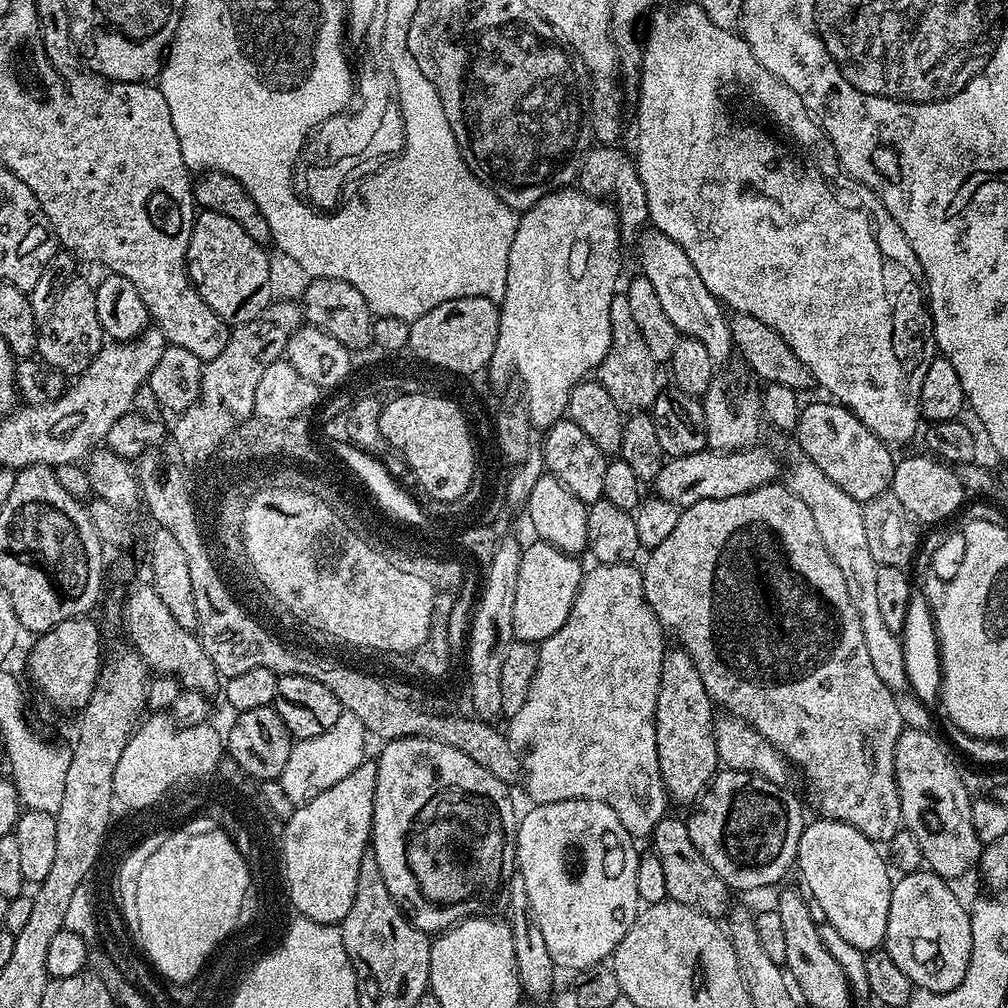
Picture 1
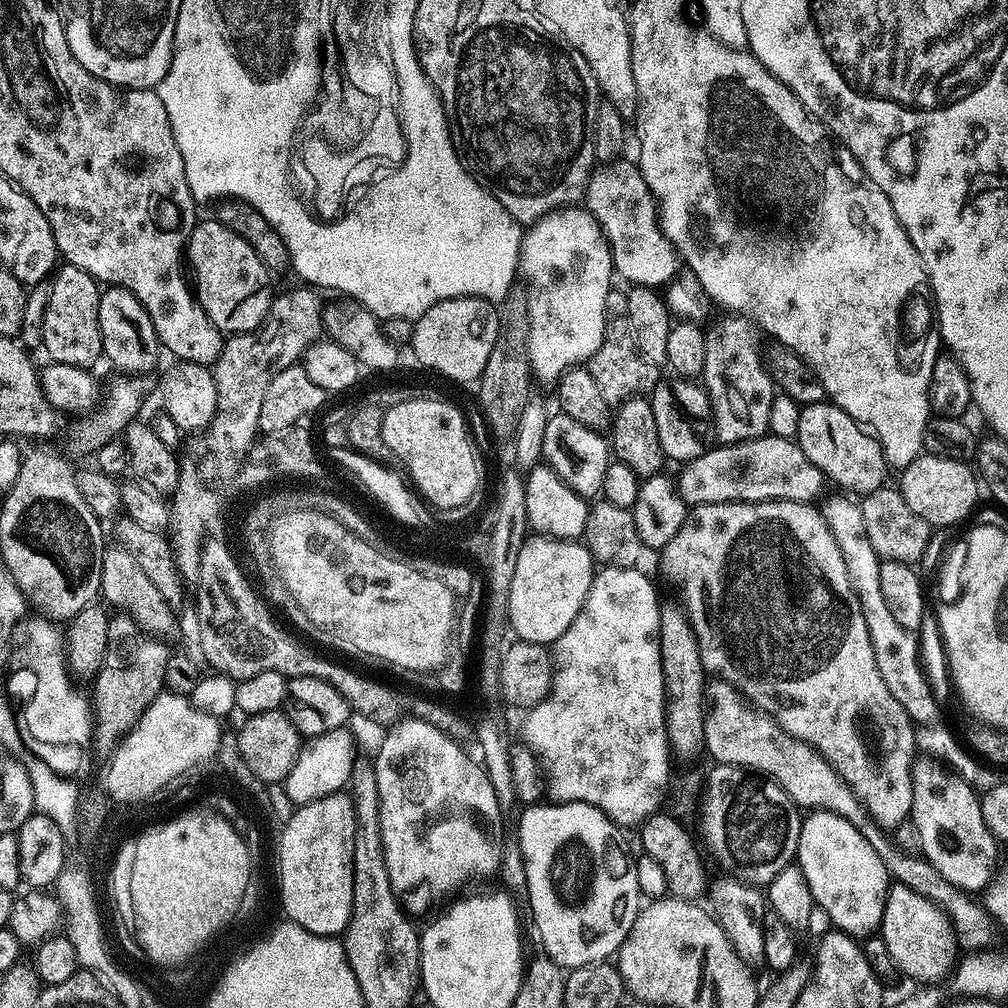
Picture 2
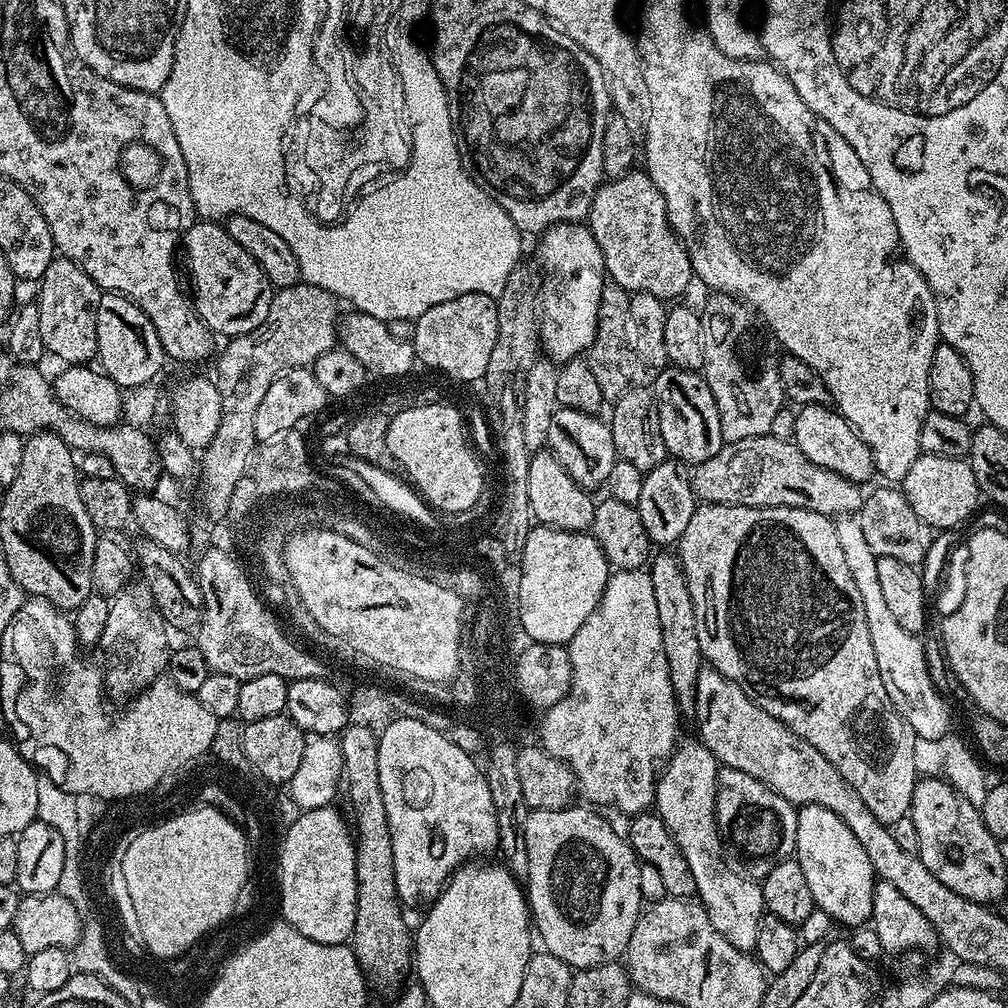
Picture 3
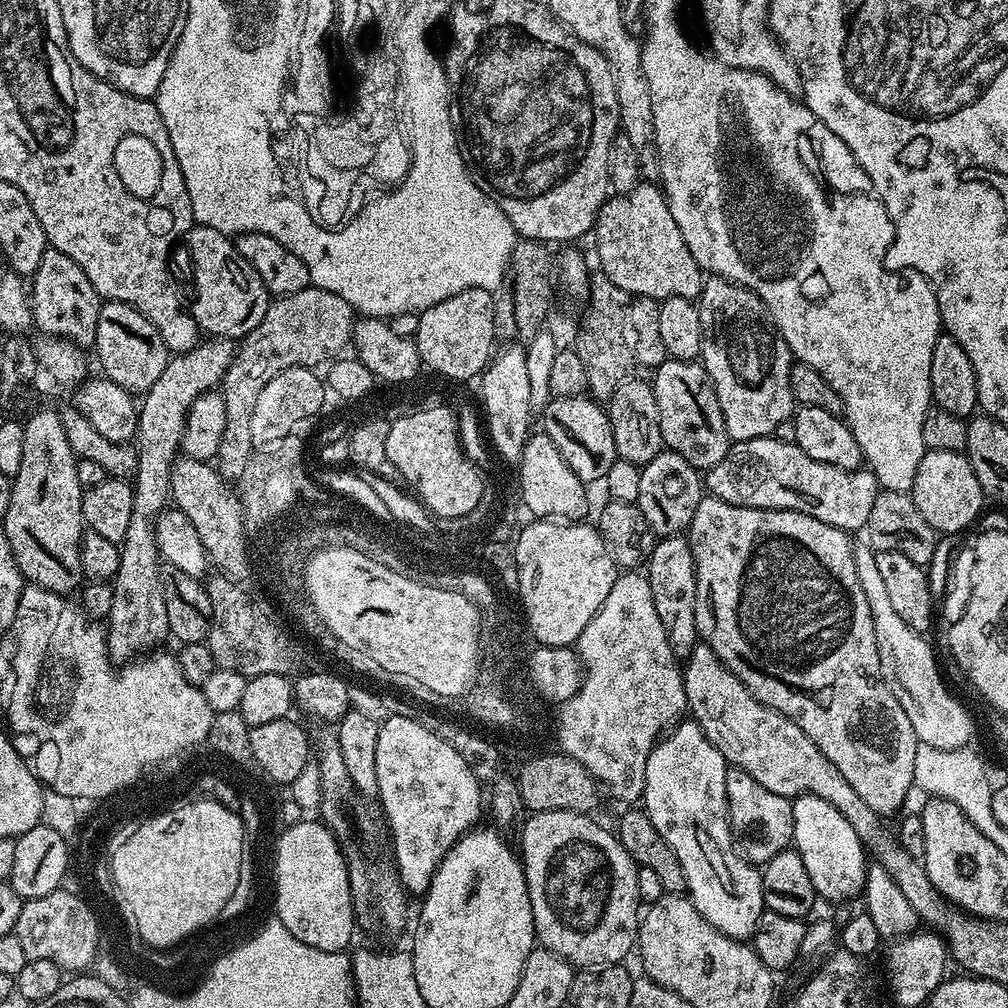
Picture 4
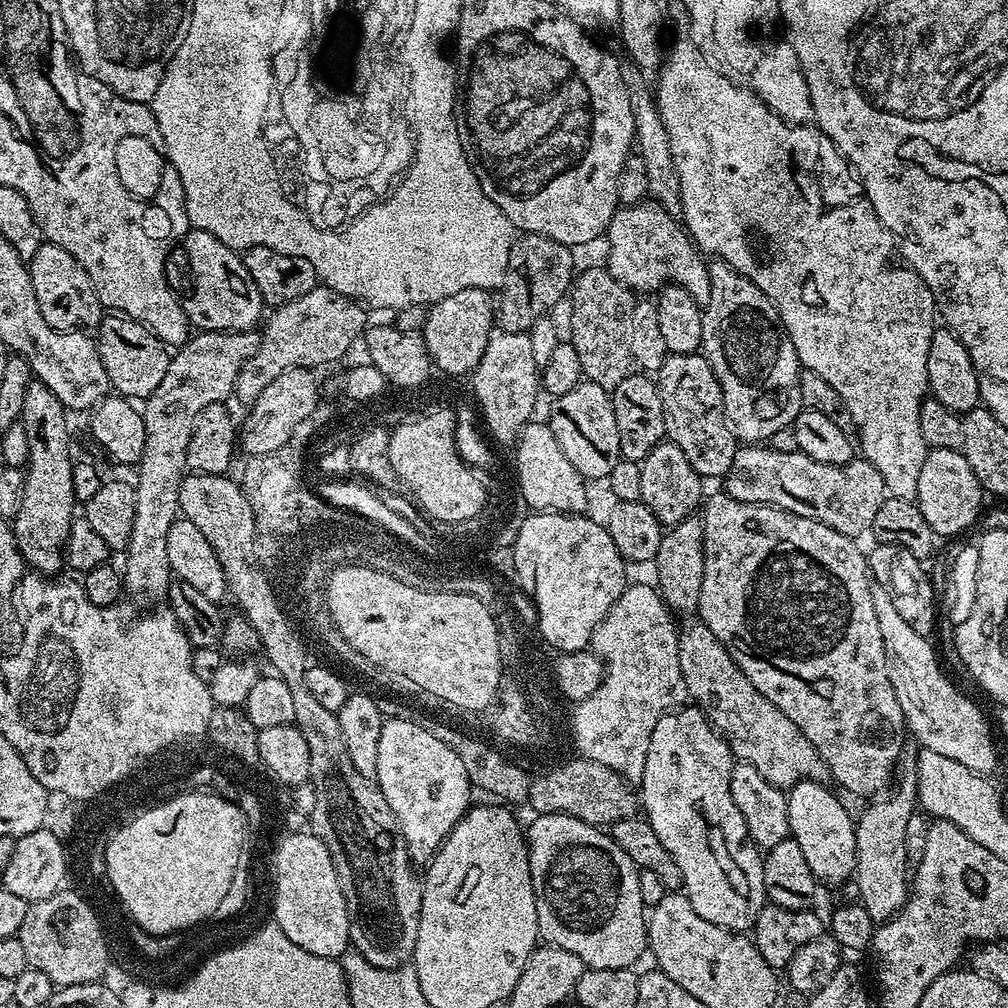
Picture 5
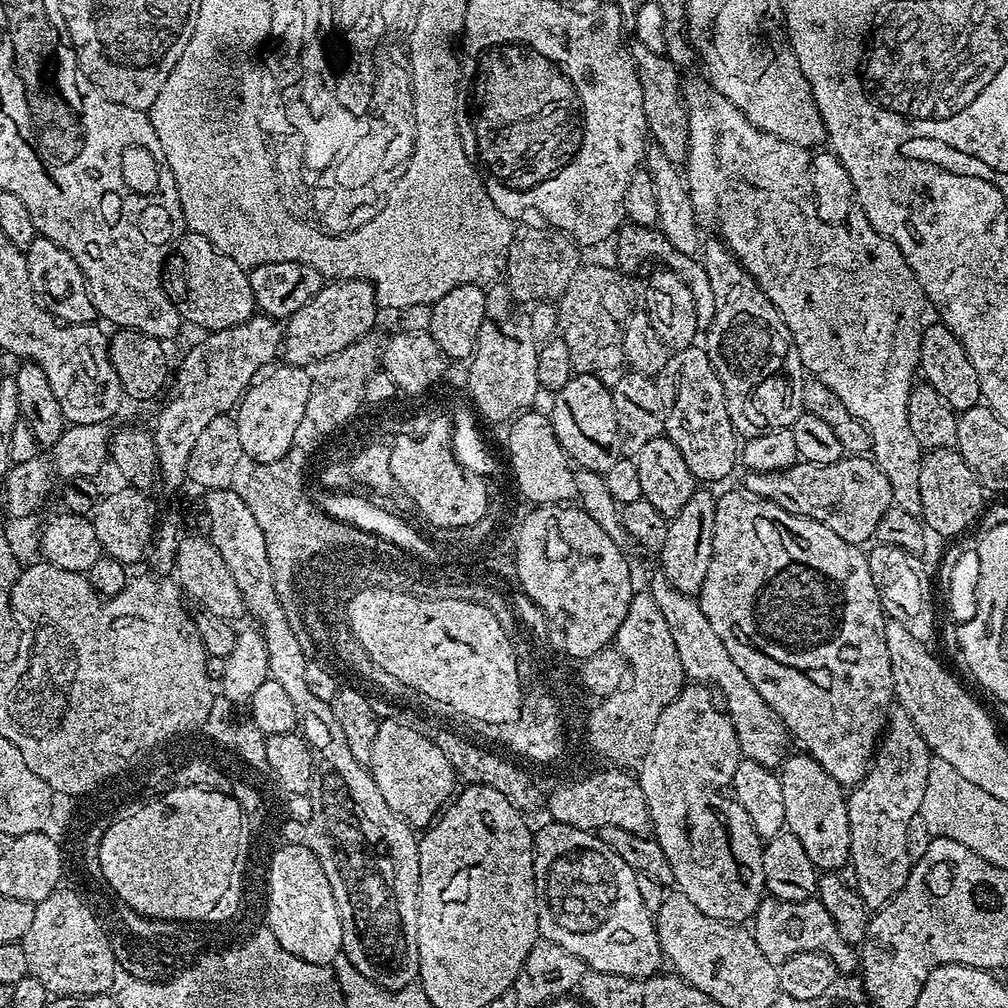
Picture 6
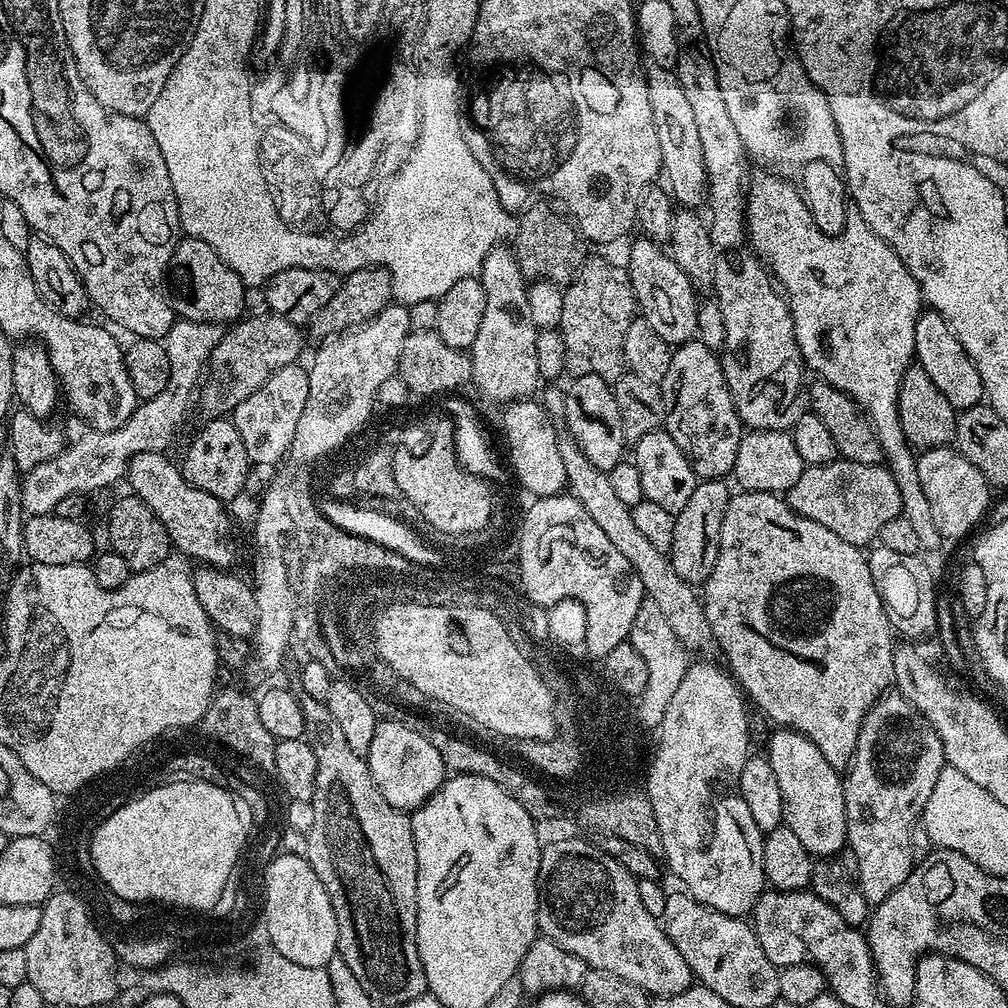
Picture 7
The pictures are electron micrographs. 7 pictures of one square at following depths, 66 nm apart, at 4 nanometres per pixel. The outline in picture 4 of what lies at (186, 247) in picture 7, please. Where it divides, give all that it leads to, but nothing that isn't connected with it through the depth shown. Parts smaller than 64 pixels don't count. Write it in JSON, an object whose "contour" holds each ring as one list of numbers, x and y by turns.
{"contour":[[193,223,186,233,188,256,192,259,192,280,196,283,196,297,190,300,190,311,201,333,212,338,243,338,262,322,270,303,262,278,238,254,235,243,223,232,210,226]]}

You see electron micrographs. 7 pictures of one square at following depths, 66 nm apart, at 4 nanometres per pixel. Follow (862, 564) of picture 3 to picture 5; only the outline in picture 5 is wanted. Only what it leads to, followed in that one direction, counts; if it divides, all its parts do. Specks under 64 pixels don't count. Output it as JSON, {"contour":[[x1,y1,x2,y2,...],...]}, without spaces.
{"contour":[[873,583,874,615,878,618,878,631,882,633,882,646,886,646,886,666,890,674,890,686,894,686,894,694,898,698,898,706,902,706,902,714,907,731,917,740,920,748,929,748,946,758,954,758,954,762,962,762,970,770,981,774,992,774,996,768,996,744,990,720,980,713,980,708,972,700,967,700,958,689,952,685,952,680,940,669,940,660,932,649,932,640,920,636,894,610,894,602,890,602,890,594,882,590,882,586]]}

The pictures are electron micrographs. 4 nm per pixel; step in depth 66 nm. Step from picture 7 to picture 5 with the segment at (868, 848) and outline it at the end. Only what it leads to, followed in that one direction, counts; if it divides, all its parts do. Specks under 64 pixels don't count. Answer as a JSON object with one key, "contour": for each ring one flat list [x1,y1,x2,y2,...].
{"contour":[[915,771,902,772,899,773,891,791,873,799,869,803,873,804,855,821,856,870,854,885,856,884,857,890,860,891,859,904,867,910,870,918,877,922,891,920,897,911,904,907,904,901,910,896,906,876,904,880,905,865,902,863,902,858,906,857,906,846,904,845,906,822,910,822,910,818,914,815,914,805,918,800,918,781]]}

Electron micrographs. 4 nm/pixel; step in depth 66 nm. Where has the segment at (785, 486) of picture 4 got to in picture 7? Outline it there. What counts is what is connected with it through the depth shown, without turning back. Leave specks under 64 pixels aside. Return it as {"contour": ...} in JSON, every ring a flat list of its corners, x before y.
{"contour":[[837,458,831,464,805,467,798,482,788,489,786,499,788,505,798,514,826,526,826,530,834,530,834,534,838,534,838,538,857,546,865,546,864,544,868,543,871,545,879,537,882,526,886,526,886,522,890,522,890,518,901,515,903,509,898,482,894,482,892,473,888,471,887,467,880,464,863,464,843,458]]}

